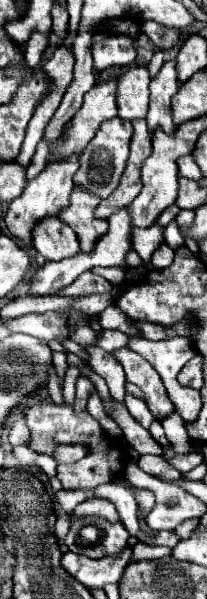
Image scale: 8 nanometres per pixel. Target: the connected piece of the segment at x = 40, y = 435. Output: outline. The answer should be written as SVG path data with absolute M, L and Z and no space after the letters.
M46 396L36 406L24 408L24 420L26 420L26 426L30 428L28 448L38 452L38 454L54 456L56 448L62 446L62 444L84 446L88 450L88 454L84 458L76 460L74 464L68 464L68 466L58 464L56 466L56 478L62 482L62 486L66 490L94 490L96 486L112 482L114 478L118 478L128 464L126 450L118 442L112 442L104 434L102 426L98 424L96 418L92 418L88 414L88 410L76 412L70 404L66 404L66 402L64 404L54 404L52 398Z

